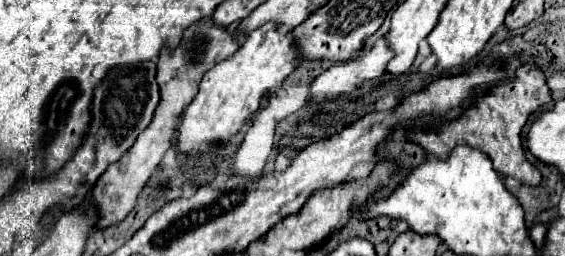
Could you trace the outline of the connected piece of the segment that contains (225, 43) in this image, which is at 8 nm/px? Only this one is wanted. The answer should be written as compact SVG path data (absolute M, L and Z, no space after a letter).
M208 18L208 20L200 20L200 24L192 24L192 28L184 32L184 40L180 42L180 48L176 48L176 52L160 54L158 76L156 76L160 86L160 102L154 110L152 122L138 136L136 144L116 164L110 164L104 176L100 176L100 180L94 184L96 204L100 204L100 212L104 212L104 220L100 220L100 228L116 224L132 212L132 208L136 206L138 192L148 182L150 174L158 168L166 150L172 146L172 136L180 120L180 112L184 112L184 108L198 94L202 76L222 60L230 58L236 50L238 50L238 42L224 28L216 28L216 24L212 24L212 20Z

